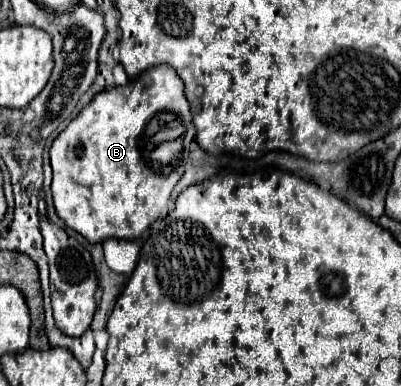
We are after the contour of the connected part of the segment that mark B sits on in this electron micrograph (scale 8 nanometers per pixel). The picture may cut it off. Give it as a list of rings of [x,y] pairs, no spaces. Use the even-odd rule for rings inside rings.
[[[155,66],[141,76],[129,80],[127,86],[115,86],[113,90],[99,92],[79,116],[53,140],[49,150],[49,160],[53,168],[53,204],[59,218],[67,228],[75,230],[89,242],[101,242],[107,238],[137,240],[147,231],[153,220],[167,216],[171,190],[181,178],[181,174],[157,174],[149,168],[139,156],[139,140],[145,132],[145,126],[157,112],[175,112],[185,128],[193,128],[189,104],[183,92],[183,80],[171,66]]]

